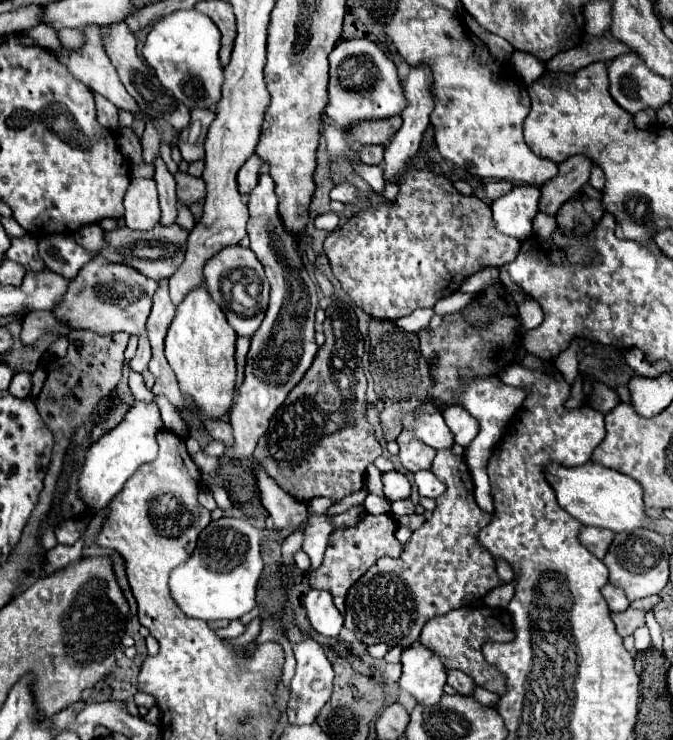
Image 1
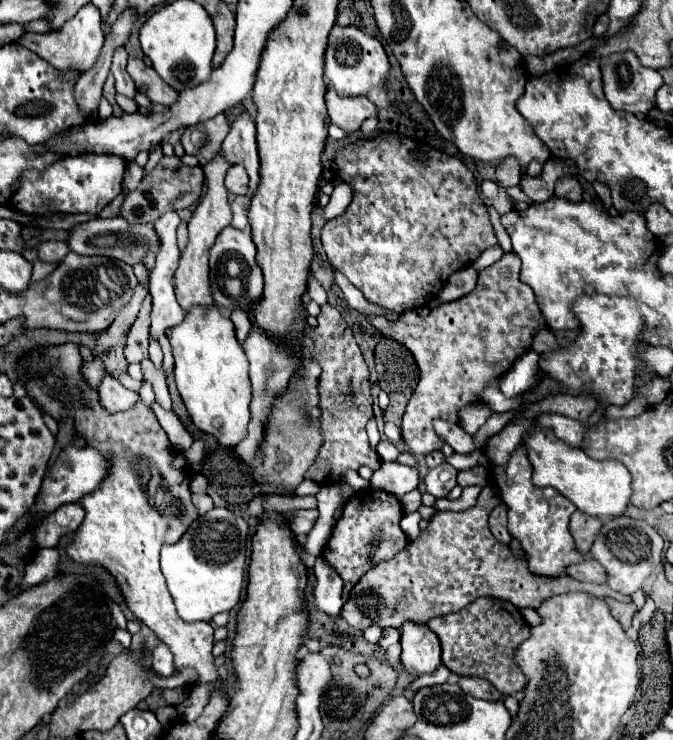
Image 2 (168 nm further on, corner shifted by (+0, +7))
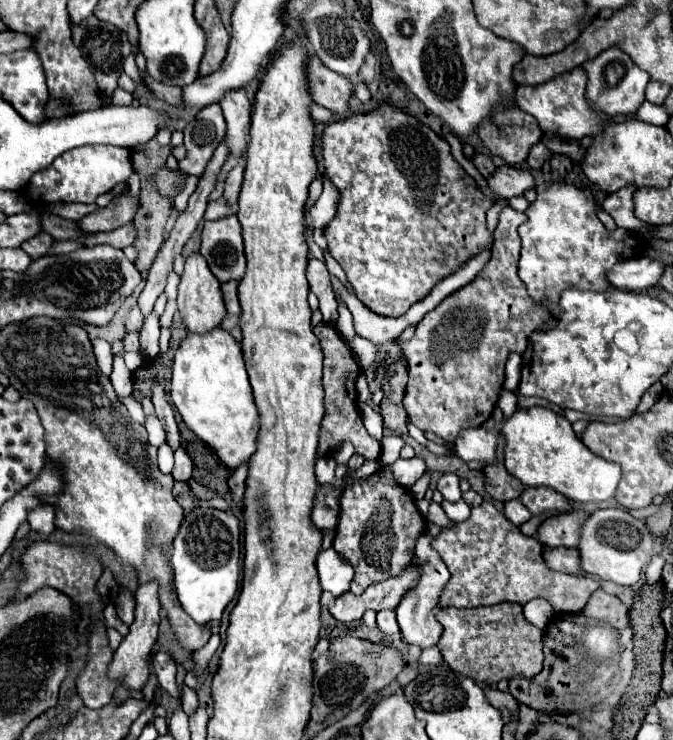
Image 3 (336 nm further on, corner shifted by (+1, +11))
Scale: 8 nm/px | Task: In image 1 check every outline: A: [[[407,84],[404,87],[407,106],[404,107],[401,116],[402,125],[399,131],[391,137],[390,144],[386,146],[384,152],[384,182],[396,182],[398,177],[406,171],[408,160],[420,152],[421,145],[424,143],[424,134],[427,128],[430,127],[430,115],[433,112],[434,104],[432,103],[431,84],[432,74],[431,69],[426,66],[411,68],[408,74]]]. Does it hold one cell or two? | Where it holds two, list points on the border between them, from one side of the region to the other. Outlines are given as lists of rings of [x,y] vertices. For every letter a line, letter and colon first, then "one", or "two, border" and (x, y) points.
A: one

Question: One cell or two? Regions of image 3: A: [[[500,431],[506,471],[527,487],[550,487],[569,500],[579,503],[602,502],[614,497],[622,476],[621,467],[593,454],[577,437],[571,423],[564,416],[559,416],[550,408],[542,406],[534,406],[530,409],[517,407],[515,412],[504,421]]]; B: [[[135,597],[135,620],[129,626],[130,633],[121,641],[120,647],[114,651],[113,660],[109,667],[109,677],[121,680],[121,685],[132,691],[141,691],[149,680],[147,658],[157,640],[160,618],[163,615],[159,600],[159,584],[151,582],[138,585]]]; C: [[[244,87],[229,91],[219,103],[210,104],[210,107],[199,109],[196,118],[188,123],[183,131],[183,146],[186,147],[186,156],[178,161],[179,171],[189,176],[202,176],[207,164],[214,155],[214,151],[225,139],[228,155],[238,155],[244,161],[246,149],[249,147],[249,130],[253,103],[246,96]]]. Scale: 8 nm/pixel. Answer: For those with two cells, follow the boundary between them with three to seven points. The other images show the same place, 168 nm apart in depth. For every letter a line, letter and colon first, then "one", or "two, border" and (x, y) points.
A: one
B: one
C: two, border (219, 103), (226, 124), (225, 138)

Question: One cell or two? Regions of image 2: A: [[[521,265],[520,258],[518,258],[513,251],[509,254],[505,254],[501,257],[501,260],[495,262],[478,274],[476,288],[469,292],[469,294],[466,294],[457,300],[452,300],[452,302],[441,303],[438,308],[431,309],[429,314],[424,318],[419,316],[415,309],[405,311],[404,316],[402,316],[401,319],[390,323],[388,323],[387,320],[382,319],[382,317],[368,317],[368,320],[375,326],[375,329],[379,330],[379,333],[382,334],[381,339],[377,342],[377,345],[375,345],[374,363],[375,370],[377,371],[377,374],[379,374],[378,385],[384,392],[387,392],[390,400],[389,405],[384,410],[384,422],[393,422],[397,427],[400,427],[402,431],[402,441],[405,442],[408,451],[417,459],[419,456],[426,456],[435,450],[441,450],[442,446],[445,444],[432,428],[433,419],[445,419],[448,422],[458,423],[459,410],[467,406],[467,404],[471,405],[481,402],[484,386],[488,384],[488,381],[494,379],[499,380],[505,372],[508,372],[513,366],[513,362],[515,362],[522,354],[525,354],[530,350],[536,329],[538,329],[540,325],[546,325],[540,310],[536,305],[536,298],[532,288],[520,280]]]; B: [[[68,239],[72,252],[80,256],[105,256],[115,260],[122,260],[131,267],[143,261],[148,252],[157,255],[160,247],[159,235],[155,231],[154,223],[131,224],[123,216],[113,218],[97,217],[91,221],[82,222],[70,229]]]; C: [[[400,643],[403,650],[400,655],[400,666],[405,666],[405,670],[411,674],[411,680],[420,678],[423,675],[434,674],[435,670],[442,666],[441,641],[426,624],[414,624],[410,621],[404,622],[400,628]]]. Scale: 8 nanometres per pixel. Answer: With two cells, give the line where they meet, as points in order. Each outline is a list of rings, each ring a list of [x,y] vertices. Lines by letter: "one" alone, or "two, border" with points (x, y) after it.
A: two, border (382, 335), (402, 343), (414, 357), (419, 371), (414, 390), (404, 408), (400, 426)
B: one
C: one

